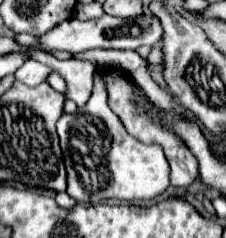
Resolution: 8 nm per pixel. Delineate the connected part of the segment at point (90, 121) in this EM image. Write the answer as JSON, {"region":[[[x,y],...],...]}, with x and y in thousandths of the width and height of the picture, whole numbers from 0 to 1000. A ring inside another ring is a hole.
{"region":[[[469,273],[420,286],[420,361],[385,437],[358,445],[332,479],[279,479],[252,513],[261,613],[296,714],[296,807],[341,849],[394,857],[429,857],[438,840],[482,832],[677,840],[748,782],[748,689],[721,655],[712,613],[650,613],[562,563],[544,513],[482,454],[460,311],[478,294],[491,290]],[[429,504],[456,513],[456,546],[429,538]],[[465,580],[491,580],[482,622],[465,613]]]}

